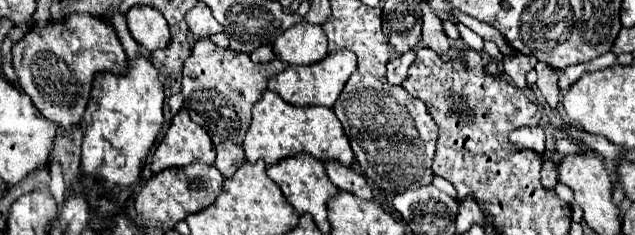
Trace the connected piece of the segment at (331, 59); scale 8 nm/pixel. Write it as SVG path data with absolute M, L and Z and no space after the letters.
M348 50L328 54L324 60L312 66L288 66L284 72L268 80L268 90L276 92L284 102L292 106L332 106L344 88L344 82L356 70L356 56Z

